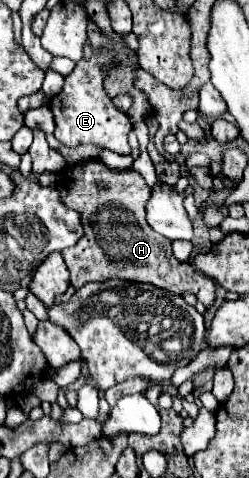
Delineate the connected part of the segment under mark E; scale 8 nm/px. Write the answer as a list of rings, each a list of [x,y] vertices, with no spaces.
[[[105,48],[101,54],[91,56],[89,60],[77,62],[75,70],[65,76],[65,84],[57,96],[51,98],[49,108],[55,118],[55,138],[65,144],[65,146],[79,146],[79,144],[101,144],[103,148],[111,150],[118,154],[129,155],[131,146],[129,146],[129,132],[133,130],[127,114],[117,110],[113,102],[107,98],[103,90],[103,66],[109,66],[113,60],[115,52]]]

